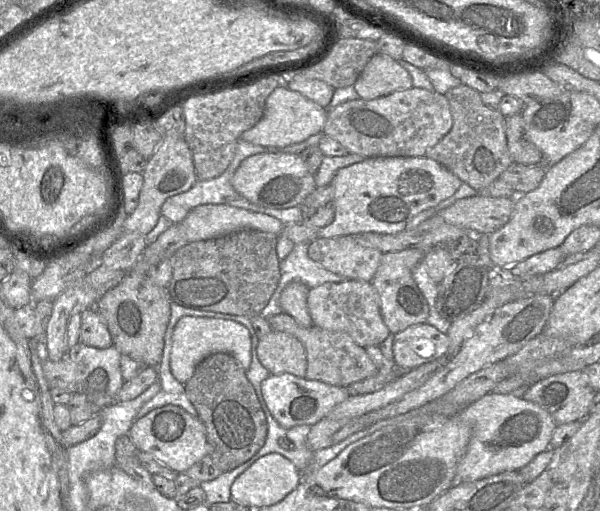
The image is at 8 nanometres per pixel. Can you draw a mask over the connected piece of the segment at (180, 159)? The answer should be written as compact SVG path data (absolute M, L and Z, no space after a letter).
M163 137L160 145L148 159L142 173L144 182L135 211L123 223L123 233L139 233L146 236L158 223L164 202L175 195L188 191L196 182L192 152L184 138Z

